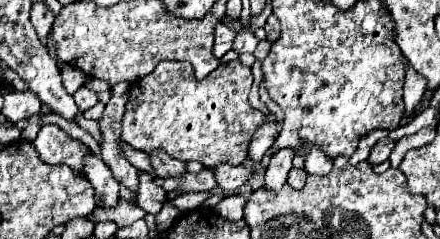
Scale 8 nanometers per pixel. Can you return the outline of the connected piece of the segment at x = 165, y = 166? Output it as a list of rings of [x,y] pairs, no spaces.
[[[162,148],[160,150],[154,150],[154,152],[148,152],[148,158],[152,162],[152,168],[154,168],[156,176],[160,176],[160,178],[180,176],[180,174],[186,172],[184,162],[174,160],[172,156],[166,156],[166,152],[162,152]]]

